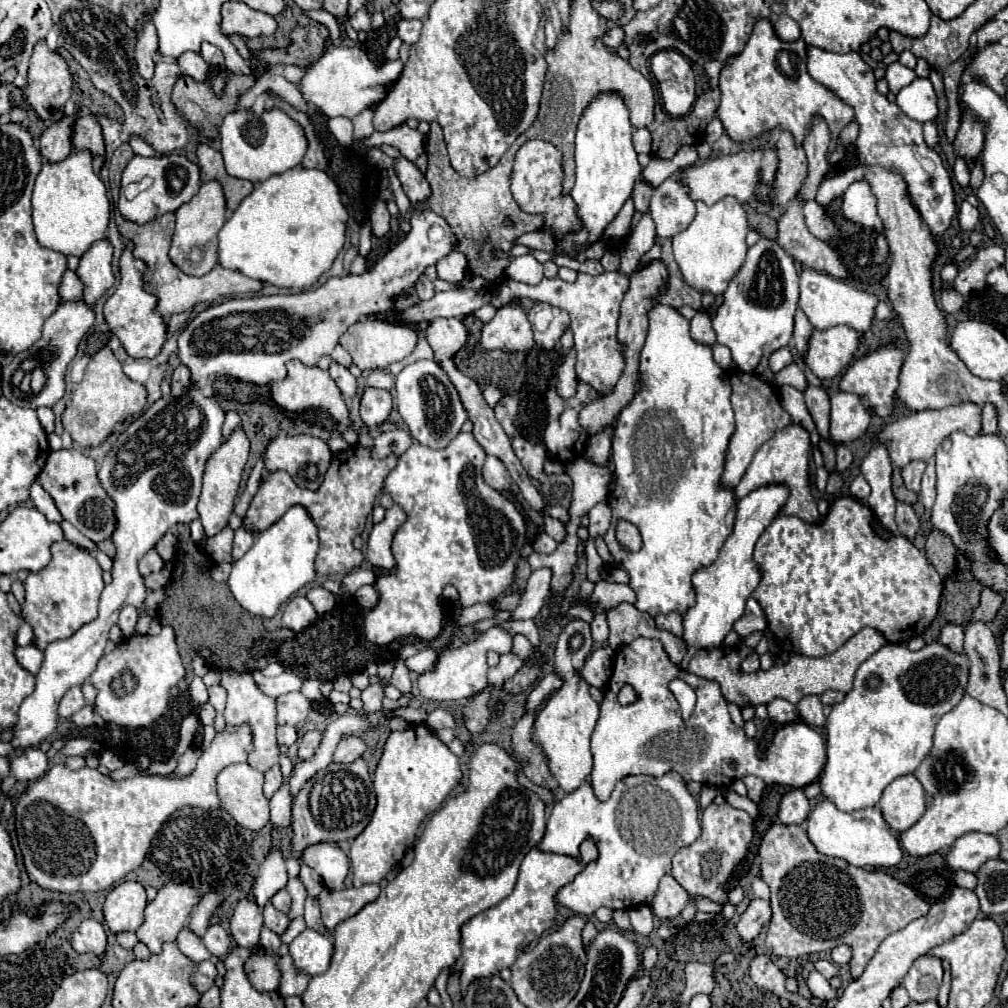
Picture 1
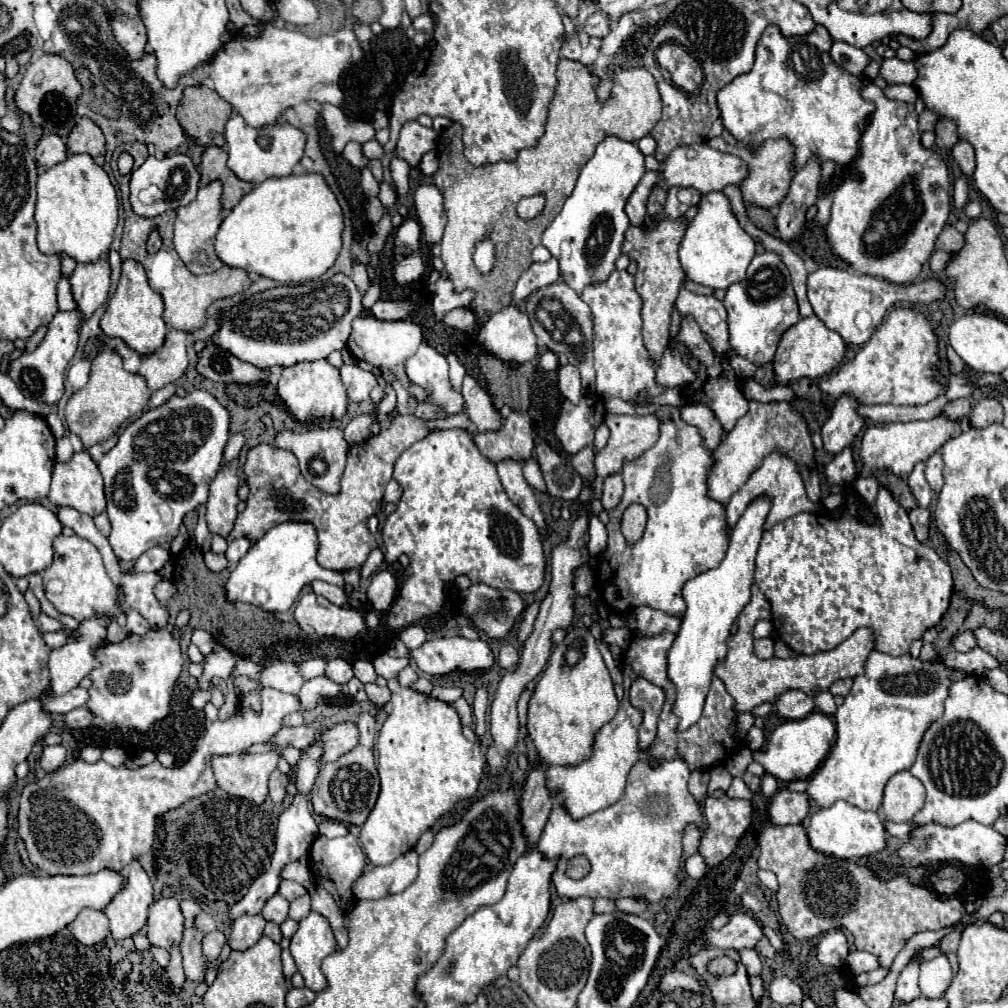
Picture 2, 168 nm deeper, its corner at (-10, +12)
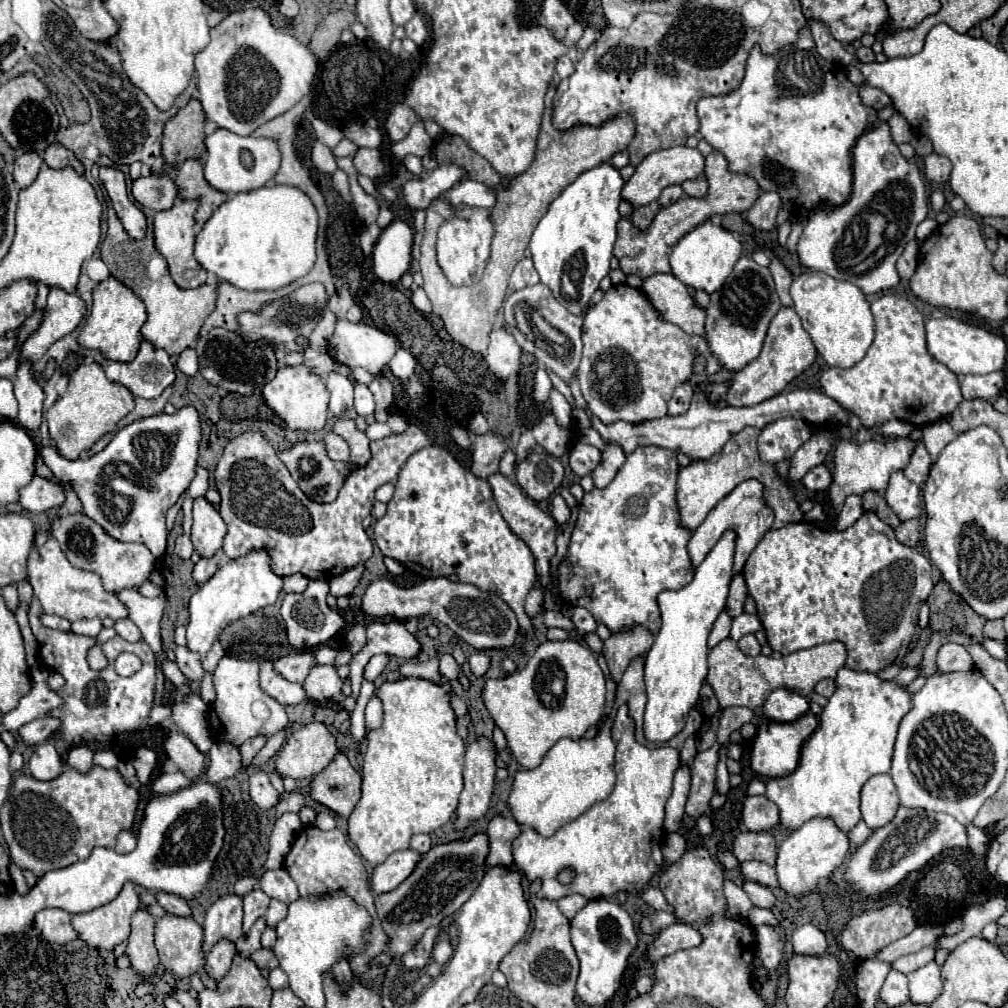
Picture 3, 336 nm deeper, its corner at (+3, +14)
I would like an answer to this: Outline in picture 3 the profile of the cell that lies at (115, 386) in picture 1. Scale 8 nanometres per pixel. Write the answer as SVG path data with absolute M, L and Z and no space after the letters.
M99 364L79 366L71 378L67 392L47 410L47 424L51 440L59 454L67 460L77 460L83 450L89 450L101 436L113 432L121 418L133 410L135 402L131 392L121 384L109 382Z

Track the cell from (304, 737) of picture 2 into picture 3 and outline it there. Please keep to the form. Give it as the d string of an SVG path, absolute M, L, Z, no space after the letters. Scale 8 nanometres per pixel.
M259 736L259 738L251 738L251 740L247 740L245 744L239 746L239 752L241 752L241 766L243 766L243 770L249 768L251 760L255 758L255 754L265 746L265 740L267 740L267 738Z

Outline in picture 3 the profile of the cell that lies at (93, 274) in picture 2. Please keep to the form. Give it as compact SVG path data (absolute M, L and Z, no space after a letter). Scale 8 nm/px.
M49 292L41 326L19 348L19 364L39 360L53 342L77 328L83 314L85 302L75 292Z

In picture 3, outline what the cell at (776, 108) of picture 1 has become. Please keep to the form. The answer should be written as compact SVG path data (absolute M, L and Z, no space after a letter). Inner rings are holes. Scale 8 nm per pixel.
M807 26L799 30L799 40L785 46L777 56L767 56L759 46L755 46L747 58L745 78L737 90L727 96L709 96L697 102L697 116L701 124L699 132L703 140L713 146L713 150L721 152L727 158L731 172L755 178L763 192L777 192L781 196L781 204L795 202L793 206L803 208L841 206L847 202L853 188L851 150L857 138L869 128L867 122L871 114L871 108L863 108L861 104L859 88L843 72L843 66L827 62L815 50ZM767 164L789 164L791 184L775 184L765 172Z

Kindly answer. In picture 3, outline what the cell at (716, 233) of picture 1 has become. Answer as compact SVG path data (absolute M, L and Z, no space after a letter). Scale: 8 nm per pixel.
M707 220L697 228L693 228L675 244L675 248L669 254L669 260L671 260L671 272L681 282L685 282L695 290L705 290L707 294L713 294L725 284L739 256L741 256L741 244L733 238L733 234L721 228L719 224Z

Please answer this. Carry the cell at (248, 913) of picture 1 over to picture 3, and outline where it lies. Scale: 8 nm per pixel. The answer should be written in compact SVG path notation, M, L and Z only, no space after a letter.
M221 940L219 944L215 944L215 948L205 958L207 976L219 982L229 972L233 956L235 956L235 944L231 944L229 940Z

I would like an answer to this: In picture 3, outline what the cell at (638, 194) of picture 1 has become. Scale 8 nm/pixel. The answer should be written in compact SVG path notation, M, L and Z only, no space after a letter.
M651 202L651 204L647 204L647 206L639 206L639 208L635 208L633 214L631 214L631 222L635 224L635 228L647 230L647 228L651 226L657 210L659 210L659 204L657 204L657 202Z

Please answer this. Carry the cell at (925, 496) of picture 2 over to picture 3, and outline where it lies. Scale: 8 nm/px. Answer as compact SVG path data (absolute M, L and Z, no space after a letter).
M901 470L891 474L889 486L883 496L887 506L897 514L901 522L921 516L921 490L917 484L909 482Z

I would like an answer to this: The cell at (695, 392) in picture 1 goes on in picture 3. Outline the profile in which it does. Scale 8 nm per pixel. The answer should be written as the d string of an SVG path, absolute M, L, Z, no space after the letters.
M639 446L635 452L627 454L625 464L605 490L593 488L579 502L569 550L559 564L559 596L571 606L587 608L595 622L607 626L613 634L633 626L645 626L651 634L657 634L661 628L657 594L663 590L679 590L693 580L693 568L687 556L687 540L691 538L691 532L679 526L675 500L677 474L677 452Z

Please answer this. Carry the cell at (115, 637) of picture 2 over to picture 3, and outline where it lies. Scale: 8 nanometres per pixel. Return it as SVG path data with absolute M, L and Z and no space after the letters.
M89 618L89 620L75 620L73 622L73 632L77 634L83 634L83 636L91 636L95 638L99 632L101 632L103 624L99 618Z

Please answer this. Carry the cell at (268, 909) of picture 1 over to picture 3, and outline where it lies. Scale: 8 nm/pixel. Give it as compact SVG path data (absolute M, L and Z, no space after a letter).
M259 888L243 896L243 912L245 912L243 914L243 934L247 934L253 922L267 912L267 906L269 906L269 896Z

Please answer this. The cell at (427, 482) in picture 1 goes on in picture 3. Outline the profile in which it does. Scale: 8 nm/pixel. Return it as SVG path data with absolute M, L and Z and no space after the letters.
M423 448L415 452L411 460L407 460L407 464L399 472L399 480L395 482L395 496L387 504L387 514L375 524L375 540L383 556L397 560L399 564L417 572L423 578L455 574L459 582L467 582L477 586L479 590L497 594L515 612L521 634L525 634L527 638L533 636L533 622L523 610L525 596L537 582L531 550L509 530L493 500L489 482L471 476L471 472L463 468L445 448Z

